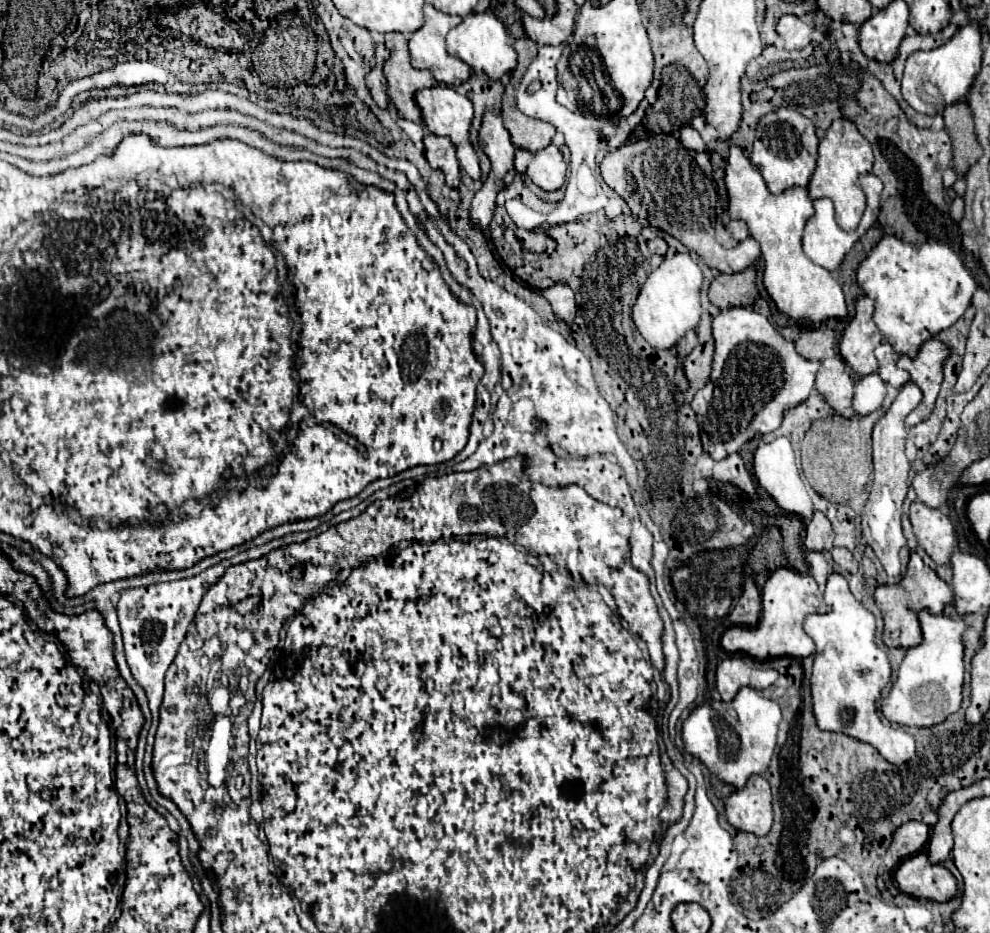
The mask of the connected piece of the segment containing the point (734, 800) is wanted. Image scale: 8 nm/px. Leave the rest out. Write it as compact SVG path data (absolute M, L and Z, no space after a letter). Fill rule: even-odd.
M751 775L747 785L725 801L727 821L739 829L753 835L767 835L771 829L771 787L761 775Z

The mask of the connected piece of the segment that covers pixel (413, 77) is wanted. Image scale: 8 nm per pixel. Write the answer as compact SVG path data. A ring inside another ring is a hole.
M387 33L385 45L391 51L391 57L385 65L387 73L387 91L391 103L397 107L399 115L423 125L421 109L415 101L415 93L425 87L433 87L433 75L429 71L419 71L409 63L407 39L403 33Z

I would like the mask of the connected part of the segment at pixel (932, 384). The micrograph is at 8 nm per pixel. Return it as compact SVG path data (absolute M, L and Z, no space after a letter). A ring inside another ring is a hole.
M929 339L921 345L915 359L899 357L899 367L907 369L911 375L911 381L921 389L923 401L917 405L917 409L907 417L907 427L921 423L933 409L935 397L939 393L941 381L943 381L943 367L941 363L951 355L951 349L941 343L939 339Z

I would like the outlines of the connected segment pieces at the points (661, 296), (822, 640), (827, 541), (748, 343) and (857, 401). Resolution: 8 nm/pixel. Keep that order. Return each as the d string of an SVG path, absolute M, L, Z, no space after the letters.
M687 253L667 255L665 261L647 277L637 303L633 307L633 321L643 335L643 339L655 349L671 349L677 341L691 329L697 327L701 317L699 289L701 289L701 269Z
M841 573L829 575L823 601L831 607L831 611L807 615L803 623L805 633L817 645L811 675L813 715L817 727L823 731L845 733L853 739L869 743L885 761L897 767L911 761L915 757L913 735L885 727L875 711L875 701L891 679L889 659L885 651L873 643L875 617L855 599L855 595L849 591L847 579Z
M821 511L813 513L813 519L807 523L805 533L807 535L803 545L809 551L829 551L833 547L833 529L829 519Z
M745 307L721 311L713 321L715 357L711 381L699 389L691 407L699 417L703 449L713 459L723 459L741 449L755 435L779 427L783 409L805 401L813 391L817 361L805 359L761 313Z
M877 373L865 375L857 385L855 385L855 395L853 395L853 409L857 415L869 415L881 407L885 399L885 383Z

